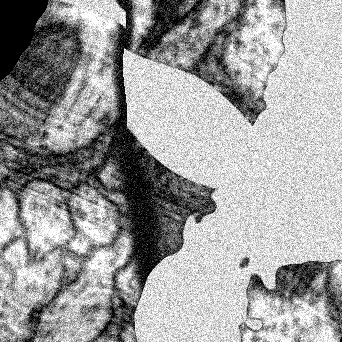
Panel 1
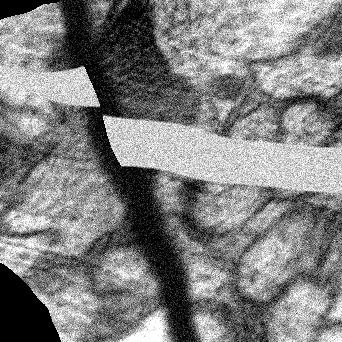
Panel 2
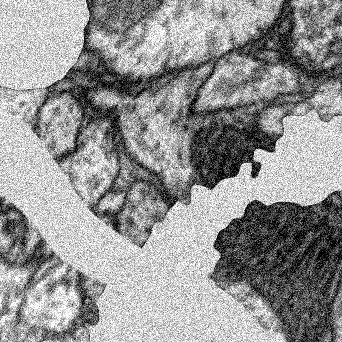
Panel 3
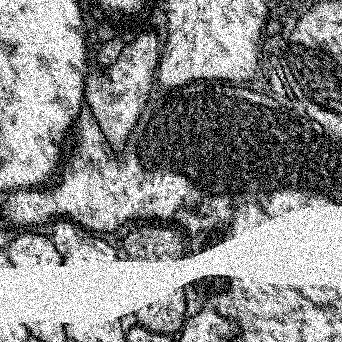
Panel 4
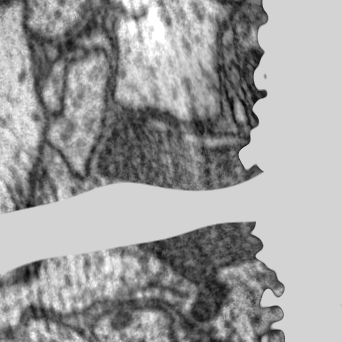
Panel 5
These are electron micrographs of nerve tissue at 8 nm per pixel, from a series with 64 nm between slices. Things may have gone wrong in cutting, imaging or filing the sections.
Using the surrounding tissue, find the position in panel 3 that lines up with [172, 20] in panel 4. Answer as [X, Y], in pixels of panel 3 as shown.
[311, 99]

